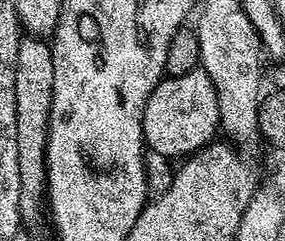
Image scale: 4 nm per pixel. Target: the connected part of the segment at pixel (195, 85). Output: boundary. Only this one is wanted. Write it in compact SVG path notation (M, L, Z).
M201 68L184 72L184 76L163 77L152 92L142 117L142 136L145 145L149 149L151 146L156 153L163 154L166 158L178 158L177 160L206 149L215 141L219 130L216 88Z

